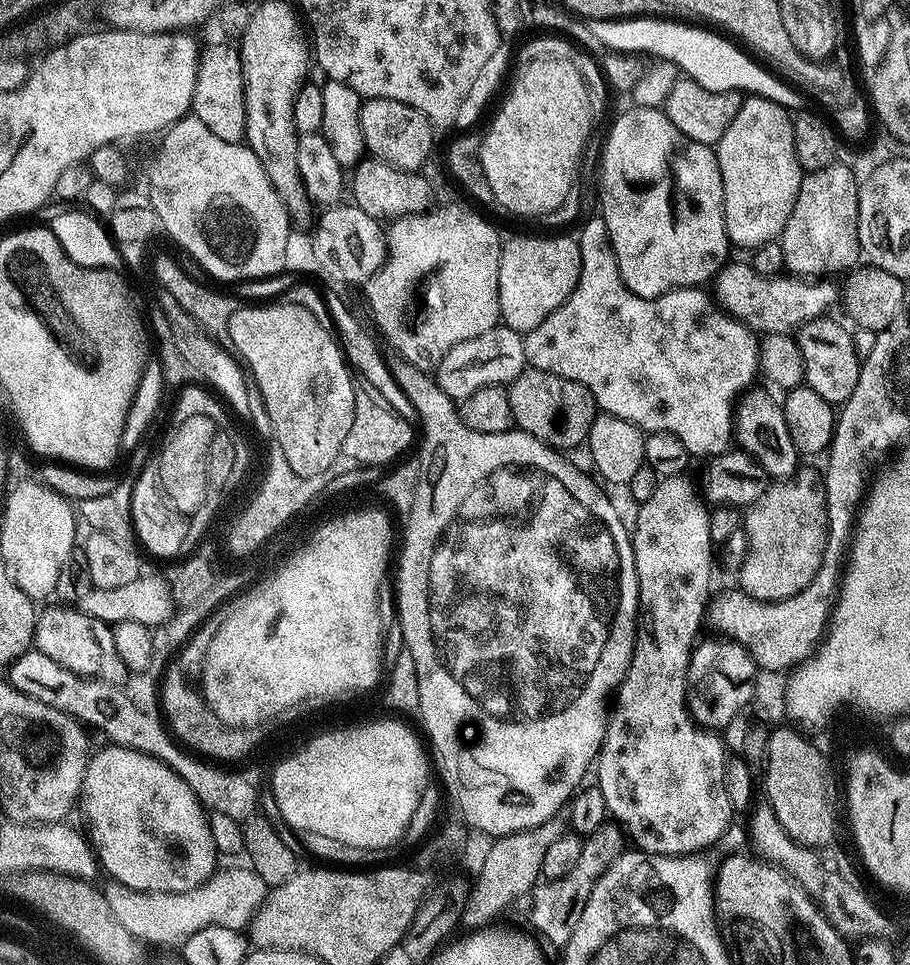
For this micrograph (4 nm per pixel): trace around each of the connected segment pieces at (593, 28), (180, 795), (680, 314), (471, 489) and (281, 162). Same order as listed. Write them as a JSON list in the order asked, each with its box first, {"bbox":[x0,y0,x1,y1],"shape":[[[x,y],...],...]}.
[{"bbox":[585,16,807,112],"shape":[[[654,16],[632,17],[629,20],[594,19],[585,23],[591,39],[601,47],[640,56],[650,54],[652,58],[673,61],[689,79],[698,81],[708,90],[725,92],[734,89],[753,94],[764,97],[789,112],[803,111],[807,107],[805,98],[796,89],[752,60],[754,58],[747,51],[744,53],[736,48],[738,46],[731,39],[723,35],[720,37],[710,32],[711,29],[704,30],[670,20],[660,20]]]},{"bbox":[80,744,218,894],"shape":[[[111,744],[106,753],[94,757],[89,764],[88,770],[85,772],[85,780],[83,780],[81,787],[80,810],[84,812],[86,824],[88,826],[86,834],[96,857],[104,866],[108,876],[118,883],[126,885],[129,891],[170,894],[189,892],[207,883],[217,871],[218,865],[216,865],[216,860],[218,861],[218,853],[214,846],[213,834],[209,828],[203,805],[180,775],[173,771],[167,764],[162,763],[158,759],[154,759],[154,757],[150,755],[146,755],[144,752],[138,752],[134,751],[132,748],[124,748],[120,745]]]},{"bbox":[524,214,762,457],"shape":[[[593,214],[578,231],[580,242],[580,253],[582,254],[582,266],[580,277],[574,286],[574,290],[541,324],[534,330],[530,330],[524,336],[524,349],[528,359],[527,367],[546,370],[550,374],[558,374],[562,378],[570,378],[590,390],[590,394],[596,400],[596,407],[601,413],[609,416],[617,416],[626,422],[630,422],[635,428],[647,434],[649,432],[665,432],[678,438],[682,446],[686,446],[689,457],[696,456],[720,456],[731,444],[734,444],[734,413],[738,408],[738,401],[741,399],[743,388],[751,389],[752,379],[761,371],[762,348],[756,342],[753,329],[743,324],[741,320],[729,315],[711,295],[704,293],[705,289],[700,286],[690,288],[674,288],[665,296],[658,296],[655,300],[647,300],[638,294],[634,294],[624,284],[618,270],[616,255],[610,242],[610,234],[606,230],[606,222],[603,216]]]},{"bbox":[396,386,640,838],"shape":[[[439,386],[433,387],[432,396],[413,395],[412,405],[420,415],[419,427],[422,428],[428,424],[428,440],[440,440],[440,452],[444,452],[444,462],[441,463],[444,476],[437,476],[440,484],[435,483],[436,496],[432,496],[432,508],[428,508],[428,496],[424,496],[424,500],[420,500],[420,504],[424,504],[424,516],[420,516],[420,524],[416,524],[416,516],[413,514],[409,513],[406,516],[404,549],[400,552],[400,569],[396,572],[396,604],[400,607],[400,628],[404,631],[402,644],[403,647],[410,650],[410,654],[414,654],[414,666],[418,666],[418,698],[420,699],[418,719],[424,723],[425,733],[423,732],[423,735],[426,740],[426,735],[428,735],[429,741],[427,740],[427,743],[430,745],[431,755],[433,757],[436,755],[440,759],[440,776],[444,779],[445,790],[452,795],[452,800],[456,803],[457,810],[460,811],[457,812],[459,819],[463,820],[469,829],[475,830],[477,828],[478,831],[485,832],[488,838],[527,832],[528,829],[537,828],[542,822],[546,822],[550,817],[557,815],[571,801],[577,789],[581,787],[582,781],[580,779],[587,772],[589,775],[596,757],[600,755],[600,746],[604,743],[604,730],[610,715],[610,697],[619,689],[620,683],[628,675],[632,651],[636,645],[636,617],[640,598],[630,532],[625,521],[620,520],[618,514],[614,514],[614,506],[610,506],[610,498],[606,498],[603,487],[591,475],[588,477],[582,469],[575,468],[568,461],[568,458],[557,452],[555,448],[547,448],[538,438],[519,430],[503,432],[502,434],[482,434],[478,430],[470,430],[470,426],[464,425],[463,428],[460,428],[463,422],[457,401],[446,395]]]},{"bbox":[238,4,314,221],"shape":[[[272,4],[264,9],[260,8],[252,17],[250,15],[247,17],[246,23],[243,25],[244,28],[244,41],[241,44],[238,44],[238,51],[240,54],[240,61],[244,67],[244,97],[246,98],[246,143],[248,147],[254,150],[254,154],[258,154],[258,158],[262,162],[262,166],[266,170],[266,174],[270,178],[273,186],[276,188],[276,192],[282,198],[282,202],[288,208],[288,215],[292,217],[295,221],[296,219],[300,220],[304,216],[308,216],[314,211],[314,205],[311,200],[308,199],[308,196],[304,193],[304,188],[300,182],[300,175],[298,174],[298,133],[296,127],[292,122],[292,106],[294,98],[298,94],[298,90],[304,87],[306,83],[306,77],[309,75],[310,71],[310,44],[306,39],[305,33],[304,36],[300,33],[300,24],[301,21],[295,16],[284,10],[279,10],[279,8]]]}]

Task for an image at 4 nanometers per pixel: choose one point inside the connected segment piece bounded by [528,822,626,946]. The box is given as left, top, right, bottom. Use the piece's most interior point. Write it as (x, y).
(556, 905)

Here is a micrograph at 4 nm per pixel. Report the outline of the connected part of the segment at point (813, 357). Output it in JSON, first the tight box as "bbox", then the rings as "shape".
{"bbox":[798,319,862,406],"shape":[[[828,319],[812,320],[799,329],[798,343],[805,360],[804,379],[807,387],[822,394],[826,402],[833,406],[843,406],[858,386],[862,357],[854,346],[852,332],[844,329],[838,321]]]}

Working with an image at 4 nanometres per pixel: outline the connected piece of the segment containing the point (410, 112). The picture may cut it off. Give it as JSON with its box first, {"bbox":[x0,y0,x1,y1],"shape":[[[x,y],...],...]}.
{"bbox":[360,98,434,172],"shape":[[[390,98],[365,99],[360,118],[364,147],[375,159],[407,172],[423,169],[423,164],[432,152],[434,129],[421,112],[414,110],[414,106],[406,106]]]}

